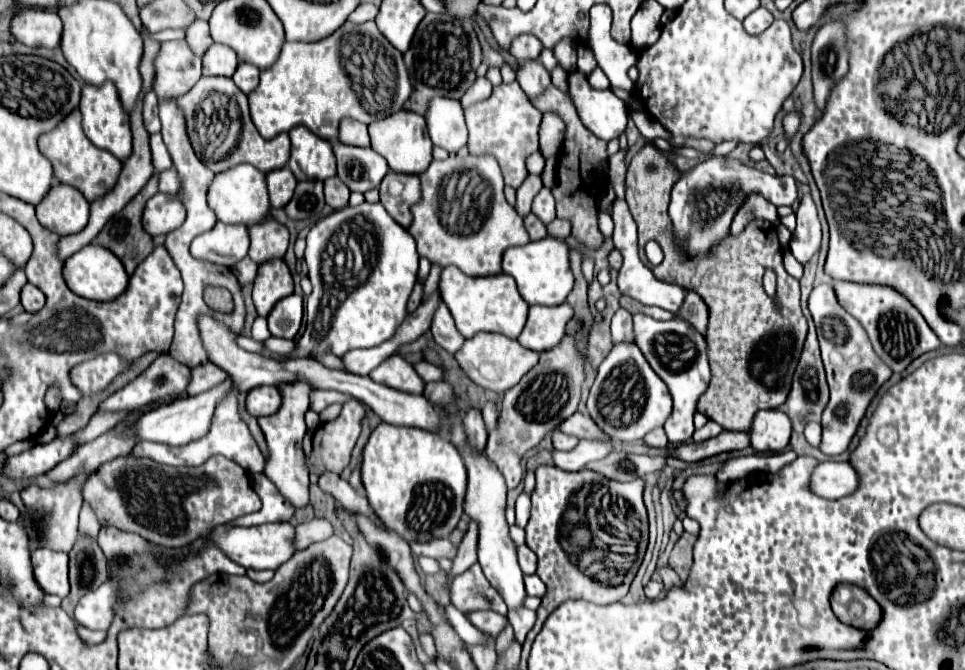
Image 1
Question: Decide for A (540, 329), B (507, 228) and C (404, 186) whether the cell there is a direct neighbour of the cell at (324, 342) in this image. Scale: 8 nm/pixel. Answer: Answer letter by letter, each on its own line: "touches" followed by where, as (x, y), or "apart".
A: apart
B: touches (415, 242)
C: touches (391, 216)

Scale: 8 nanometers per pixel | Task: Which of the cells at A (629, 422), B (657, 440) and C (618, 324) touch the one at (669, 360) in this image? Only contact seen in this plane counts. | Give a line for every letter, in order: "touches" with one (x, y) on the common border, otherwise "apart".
A: touches (659, 377)
B: touches (665, 434)
C: touches (632, 329)

